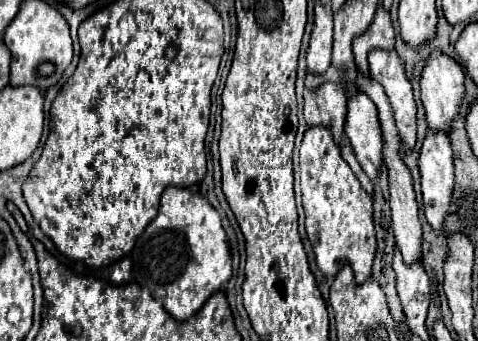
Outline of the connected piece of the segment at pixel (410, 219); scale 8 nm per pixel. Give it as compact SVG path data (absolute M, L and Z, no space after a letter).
M357 75L357 85L359 89L369 95L373 99L373 103L377 105L379 109L379 119L381 119L381 127L383 127L383 139L385 139L385 145L383 145L383 157L385 157L385 165L389 167L389 193L391 193L391 211L393 211L393 231L395 231L395 247L401 251L403 255L403 261L405 265L413 265L413 263L421 263L421 223L419 223L419 217L417 217L417 201L415 201L415 193L413 193L413 183L411 183L411 175L409 175L409 169L405 167L405 163L399 159L399 137L397 137L397 131L395 131L395 125L393 125L393 113L391 113L391 107L389 107L389 101L381 89L381 85L377 81L373 81L371 77L363 77L363 75Z

